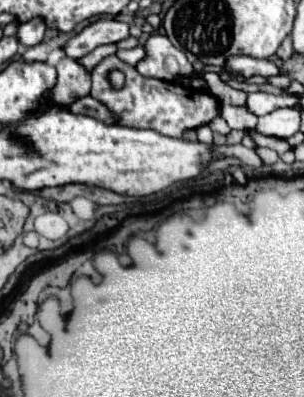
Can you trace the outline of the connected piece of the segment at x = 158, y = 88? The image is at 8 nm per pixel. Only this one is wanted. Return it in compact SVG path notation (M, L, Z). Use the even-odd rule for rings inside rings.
M111 55L103 59L93 71L93 89L91 97L103 101L113 113L119 115L119 123L135 129L153 129L167 137L181 137L187 129L197 129L219 115L219 101L201 89L189 89L179 83L149 79L137 73L135 67L123 63L119 57ZM119 69L125 73L125 85L121 89L113 89L109 83L109 73Z

